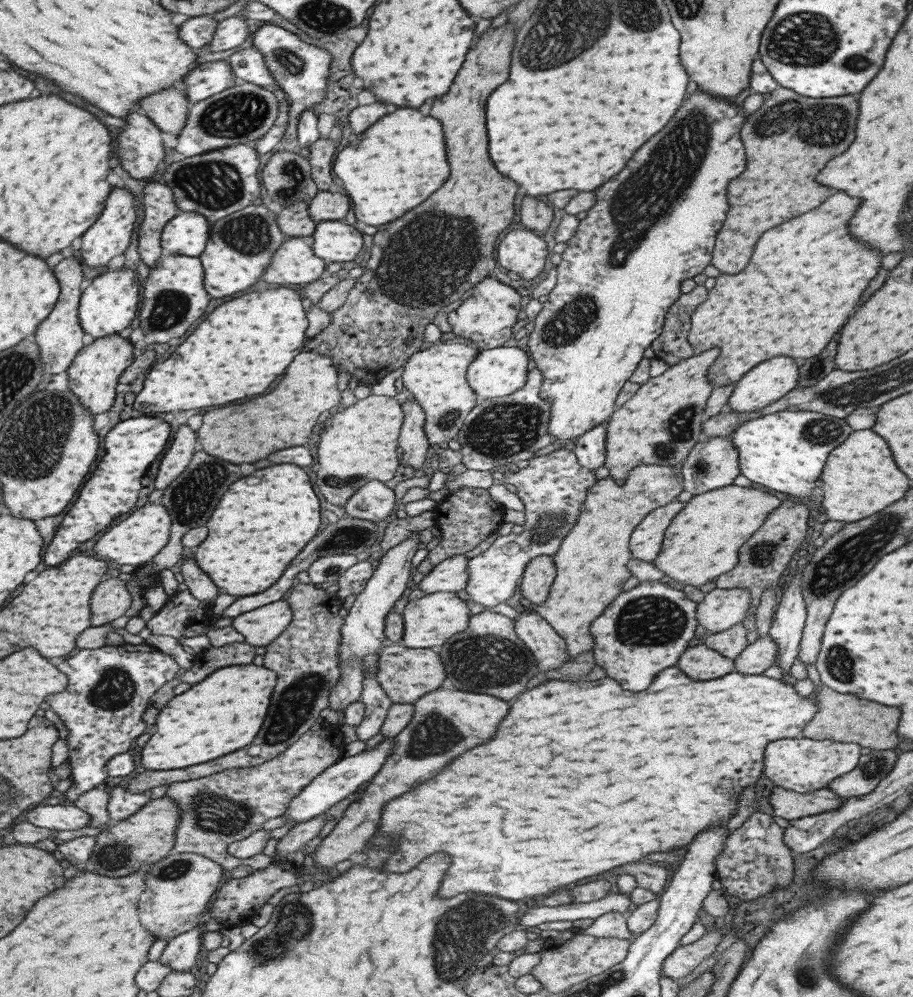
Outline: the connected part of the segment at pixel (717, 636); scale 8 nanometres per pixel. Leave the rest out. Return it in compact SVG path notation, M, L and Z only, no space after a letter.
M749 623L734 624L727 630L705 634L701 643L705 648L709 648L709 650L733 661L747 646L745 635L748 627Z

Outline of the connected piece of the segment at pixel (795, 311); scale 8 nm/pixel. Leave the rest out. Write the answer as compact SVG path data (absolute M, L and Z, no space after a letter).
M835 192L815 210L787 220L759 236L751 260L741 272L735 276L721 274L715 278L715 286L708 291L707 300L691 314L690 329L686 336L695 352L700 353L713 346L721 350L705 373L705 378L710 380L713 387L737 382L749 368L777 354L789 354L789 358L795 360L811 358L819 354L839 326L845 324L869 280L877 274L881 262L879 252L869 250L847 230L847 220L853 216L859 202L861 200L849 198L845 192Z

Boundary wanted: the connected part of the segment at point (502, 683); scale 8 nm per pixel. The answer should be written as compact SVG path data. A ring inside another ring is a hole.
M481 612L468 616L468 626L463 632L449 636L443 646L436 648L441 664L445 668L445 678L451 682L453 690L489 694L501 700L509 700L523 692L527 680L538 670L533 656L514 631L514 622L493 612Z

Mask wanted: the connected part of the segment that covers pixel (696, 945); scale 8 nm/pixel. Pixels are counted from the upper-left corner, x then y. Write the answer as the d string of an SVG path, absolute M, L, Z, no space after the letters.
M709 931L691 944L678 945L669 956L665 957L660 974L676 981L687 976L695 966L701 964L703 959L709 957L721 938L719 931Z

